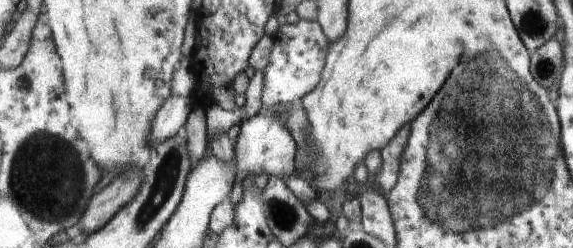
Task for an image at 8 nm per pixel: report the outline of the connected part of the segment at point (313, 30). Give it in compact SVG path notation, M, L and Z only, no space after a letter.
M300 19L297 23L284 23L271 35L273 51L270 52L270 65L263 73L262 111L276 109L276 105L286 105L308 96L321 81L325 60L329 53L329 38L318 20Z

